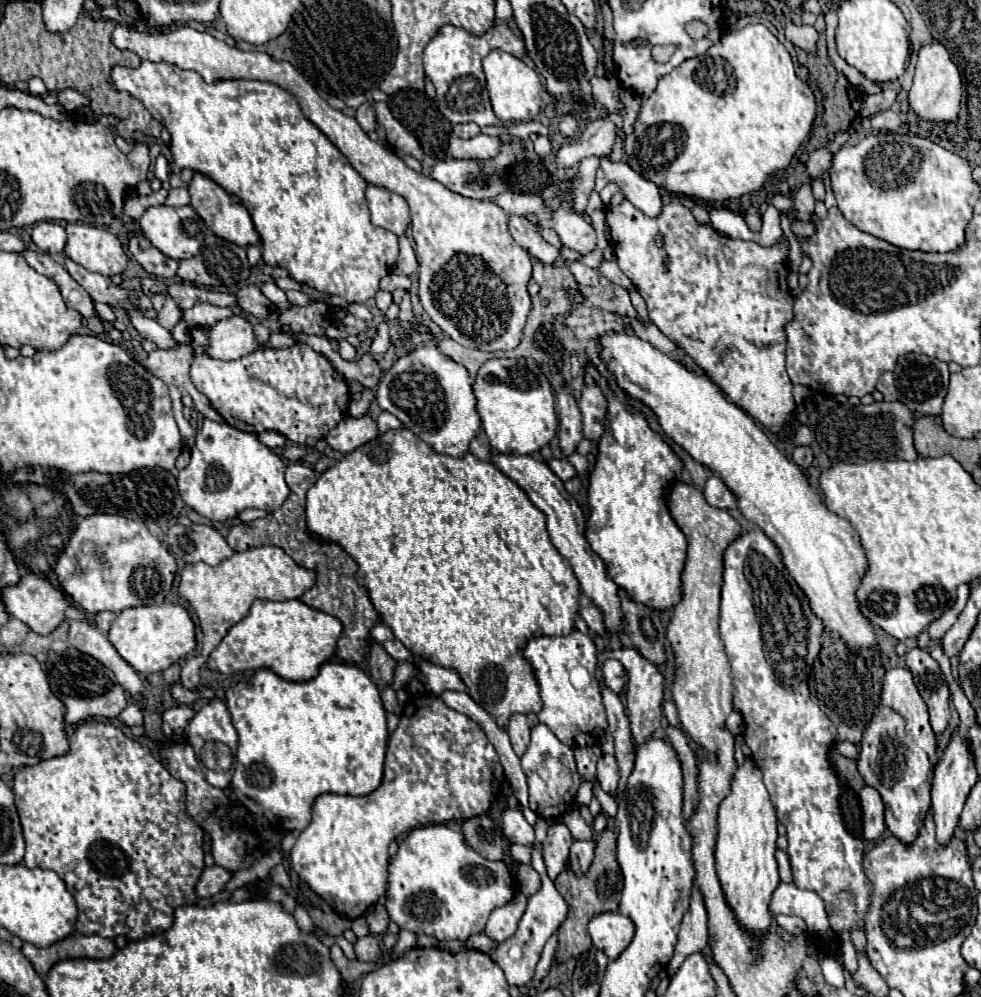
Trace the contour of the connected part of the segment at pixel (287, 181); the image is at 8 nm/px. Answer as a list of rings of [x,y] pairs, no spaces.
[[[143,60],[139,68],[115,66],[111,82],[117,90],[127,90],[143,102],[153,118],[163,118],[161,122],[171,134],[175,170],[191,168],[193,172],[201,172],[243,200],[261,238],[265,264],[285,268],[297,282],[341,296],[347,302],[367,302],[377,294],[379,280],[391,272],[399,256],[397,236],[371,224],[365,202],[367,182],[337,146],[303,116],[297,100],[287,90],[255,80],[207,84],[197,72],[179,70],[165,62],[153,64],[149,60]]]

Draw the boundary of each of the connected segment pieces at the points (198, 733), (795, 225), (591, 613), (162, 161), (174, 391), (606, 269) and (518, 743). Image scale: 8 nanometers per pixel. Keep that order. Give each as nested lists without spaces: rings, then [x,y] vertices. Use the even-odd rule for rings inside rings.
[[[215,698],[209,702],[209,706],[203,706],[197,712],[197,716],[189,722],[189,726],[185,728],[185,738],[193,744],[197,754],[203,748],[203,744],[209,740],[223,742],[235,752],[237,750],[237,732],[231,724],[231,716],[225,706],[225,700]]]
[[[793,220],[791,222],[791,230],[796,235],[810,237],[815,232],[815,226],[812,222],[805,223],[799,220]]]
[[[585,602],[579,614],[581,614],[581,618],[587,622],[587,626],[589,626],[589,628],[591,628],[595,634],[599,634],[599,636],[603,636],[603,634],[605,634],[603,616],[601,616],[601,612],[599,612],[599,610],[597,610],[593,604]]]
[[[163,154],[155,162],[155,178],[159,178],[161,182],[169,180],[169,162],[167,162],[167,158]]]
[[[187,342],[187,344],[179,344],[179,346],[173,348],[173,350],[153,350],[153,352],[147,356],[147,360],[145,360],[145,368],[147,368],[153,376],[157,376],[159,380],[163,380],[163,382],[169,386],[171,400],[173,400],[173,414],[175,414],[175,420],[177,420],[177,424],[179,424],[183,442],[185,442],[185,446],[189,446],[189,448],[193,448],[193,442],[195,442],[195,434],[197,434],[197,432],[195,432],[195,430],[191,428],[191,424],[183,418],[183,402],[181,402],[181,398],[183,398],[185,394],[189,394],[189,396],[193,398],[195,410],[201,412],[205,418],[209,418],[209,420],[213,420],[213,422],[223,422],[223,418],[213,410],[213,406],[209,404],[209,400],[207,400],[201,392],[197,392],[197,388],[195,388],[195,386],[191,384],[191,380],[189,380],[189,366],[191,366],[191,362],[193,362],[193,354],[195,354],[195,350],[193,350],[191,342]]]
[[[603,260],[601,266],[599,266],[599,270],[601,270],[601,274],[603,274],[607,280],[611,280],[613,284],[619,284],[619,286],[623,286],[623,288],[627,288],[627,290],[633,288],[631,280],[619,270],[617,262],[605,262],[605,260]]]
[[[513,714],[507,724],[507,734],[511,738],[511,746],[517,756],[521,756],[529,744],[529,724],[525,714]]]

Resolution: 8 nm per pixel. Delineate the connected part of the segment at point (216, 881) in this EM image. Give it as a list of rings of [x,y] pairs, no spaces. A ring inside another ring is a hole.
[[[221,866],[205,868],[203,876],[197,884],[197,896],[199,898],[211,898],[211,896],[219,894],[229,880],[231,880],[231,874],[225,868],[221,868]]]

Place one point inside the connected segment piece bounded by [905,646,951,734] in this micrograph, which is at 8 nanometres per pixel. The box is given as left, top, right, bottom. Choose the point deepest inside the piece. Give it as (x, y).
(930, 681)

